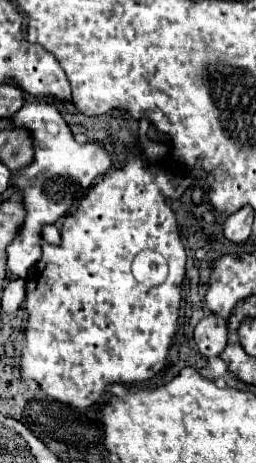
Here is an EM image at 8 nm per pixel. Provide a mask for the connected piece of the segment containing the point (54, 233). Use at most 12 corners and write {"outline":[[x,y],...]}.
{"outline":[[45,225],[41,233],[49,245],[59,245],[61,235],[55,225]]}

